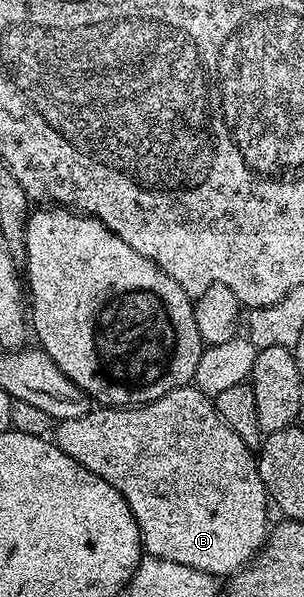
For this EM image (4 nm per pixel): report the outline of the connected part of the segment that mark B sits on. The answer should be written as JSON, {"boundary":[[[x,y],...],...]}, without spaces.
{"boundary":[[[196,385],[179,387],[153,402],[139,407],[118,409],[98,406],[96,409],[90,409],[83,417],[62,419],[55,427],[55,442],[59,449],[63,449],[63,453],[67,453],[67,457],[79,461],[79,465],[83,465],[91,473],[103,477],[103,481],[110,483],[125,498],[141,530],[141,546],[145,555],[175,561],[179,565],[187,565],[191,569],[206,571],[214,577],[222,577],[221,575],[229,577],[240,571],[241,568],[252,564],[266,544],[265,503],[267,507],[267,496],[263,481],[257,472],[257,460],[254,452],[247,445],[243,445],[243,441],[239,441],[239,433],[235,433],[235,429],[228,427],[219,417],[214,400],[203,394]]]}

